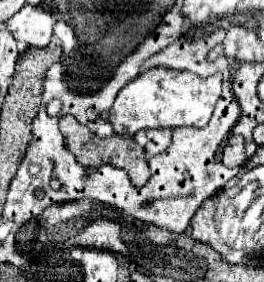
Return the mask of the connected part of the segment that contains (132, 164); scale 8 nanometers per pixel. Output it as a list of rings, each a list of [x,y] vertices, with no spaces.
[[[64,115],[60,119],[60,133],[66,139],[66,147],[68,151],[76,157],[76,161],[80,165],[86,167],[100,167],[100,165],[114,165],[118,169],[124,169],[132,181],[134,187],[142,187],[148,179],[150,179],[150,169],[148,169],[148,161],[146,161],[146,153],[144,147],[140,147],[132,137],[122,137],[122,135],[112,135],[106,139],[100,139],[98,135],[90,133],[84,125],[80,125],[72,115]]]

